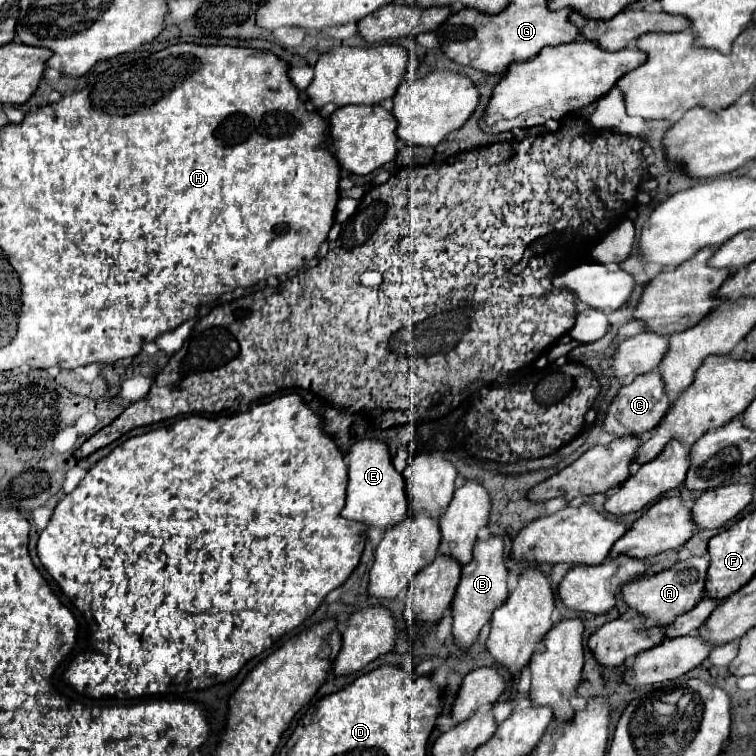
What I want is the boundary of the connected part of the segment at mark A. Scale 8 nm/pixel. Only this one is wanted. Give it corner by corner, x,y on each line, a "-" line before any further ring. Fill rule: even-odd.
709,555
689,557
685,561
675,563
671,569
665,569
653,577
643,577
623,587
621,597
625,599
629,609
635,609
639,615
645,615
649,625
669,625
681,613
687,613
697,605
697,601
705,595
705,579
709,569

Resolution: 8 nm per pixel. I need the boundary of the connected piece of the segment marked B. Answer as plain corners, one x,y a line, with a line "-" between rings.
489,535
487,539
479,539
473,545
473,559
463,565
461,571
461,581
457,585
455,591
455,599
453,599
453,635
457,639
459,645
469,647
481,627
485,623
489,623
493,609
497,609
505,597
509,595
507,589
507,567
505,567
505,551
503,551
503,539
501,535

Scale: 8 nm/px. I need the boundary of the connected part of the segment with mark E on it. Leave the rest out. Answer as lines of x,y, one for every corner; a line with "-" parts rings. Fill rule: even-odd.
357,439
349,453
349,485
347,485
347,503
341,511
341,517
363,521
369,527
387,529
405,519
407,513
407,495
405,495
405,479
395,469
391,461
389,447
381,439

